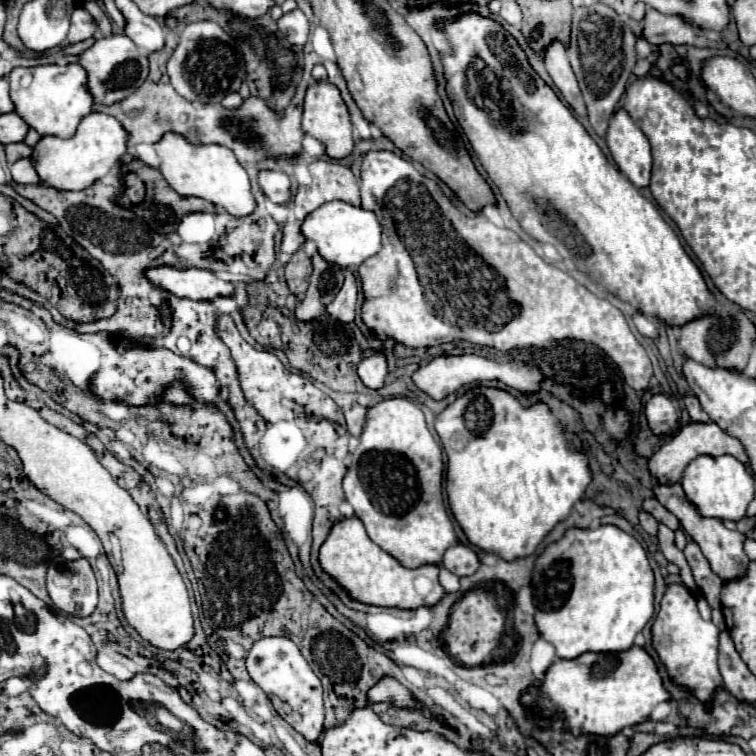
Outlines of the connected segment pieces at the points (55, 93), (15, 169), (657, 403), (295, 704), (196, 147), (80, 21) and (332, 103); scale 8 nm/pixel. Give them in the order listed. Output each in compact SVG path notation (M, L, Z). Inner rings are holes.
M46 64L34 68L14 68L8 74L10 98L14 112L38 134L50 134L58 138L74 136L78 122L92 112L92 96L84 88L86 72L80 64Z
M20 158L18 162L14 162L10 166L10 174L12 174L14 182L18 182L18 184L36 184L36 182L40 182L30 158Z
M664 394L652 396L644 406L644 414L646 414L646 420L648 420L652 434L656 434L656 436L670 434L677 429L678 410L672 400Z
M262 638L246 656L246 670L272 702L274 710L308 742L316 742L324 722L322 684L290 638ZM288 674L288 676L282 676ZM272 680L272 682L270 682ZM274 686L274 688L272 688Z
M164 134L154 142L154 150L160 156L160 172L166 182L182 196L198 196L210 200L216 208L230 212L232 216L248 216L254 212L254 198L250 192L250 180L246 170L238 164L232 150L218 144L190 144L180 134Z
M78 6L72 14L70 32L68 32L68 38L62 42L62 48L70 46L70 44L76 44L76 42L82 42L82 40L86 40L94 34L96 34L96 24L94 24L92 16L82 6Z
M314 82L304 98L304 116L302 116L302 130L304 134L320 140L326 146L326 156L332 160L346 158L354 148L352 138L352 122L348 116L348 108L340 98L338 88L328 82Z

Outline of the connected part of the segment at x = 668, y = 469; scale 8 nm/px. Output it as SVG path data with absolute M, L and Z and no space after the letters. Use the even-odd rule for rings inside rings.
M688 424L684 426L678 434L672 436L672 440L668 440L664 446L658 448L658 452L654 452L654 456L648 460L648 472L652 474L652 478L656 478L658 484L664 486L672 486L682 478L682 472L686 468L686 464L698 456L722 456L722 454L732 454L734 458L738 458L742 464L748 464L748 456L742 448L742 444L728 436L724 430L720 430L716 424Z

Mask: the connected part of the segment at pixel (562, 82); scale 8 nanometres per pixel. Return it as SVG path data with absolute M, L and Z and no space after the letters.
M552 42L546 48L544 64L546 64L546 70L548 70L554 86L560 90L560 94L564 96L568 106L578 116L586 116L586 106L584 106L582 92L578 88L578 82L576 82L576 76L574 76L572 68L570 68L570 62L568 62L568 56L566 56L566 48L560 42Z

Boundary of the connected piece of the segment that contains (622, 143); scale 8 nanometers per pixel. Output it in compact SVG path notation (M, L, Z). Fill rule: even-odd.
M624 108L616 110L610 120L606 144L620 172L636 188L650 184L652 154L650 154L648 138L642 134L642 130L634 124L634 120Z

